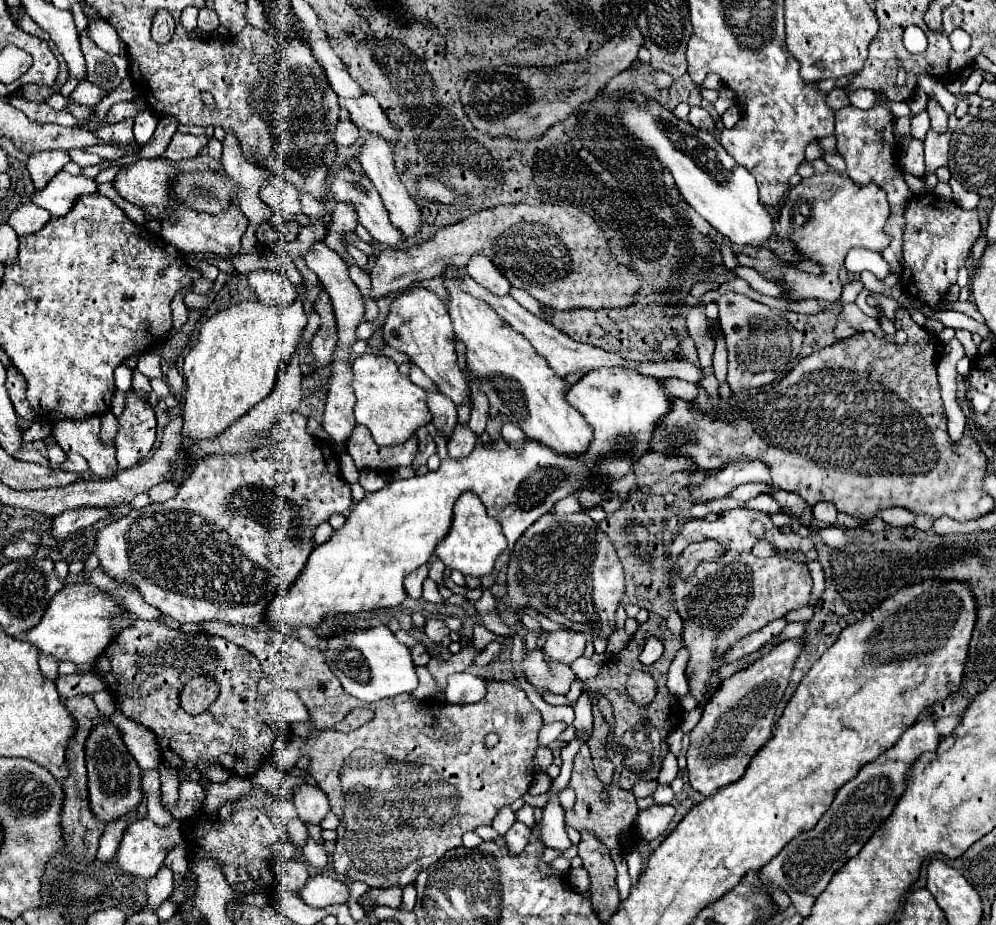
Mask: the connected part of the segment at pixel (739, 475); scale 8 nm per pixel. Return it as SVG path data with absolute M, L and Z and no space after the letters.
M735 460L733 464L727 464L721 472L715 476L707 476L705 482L701 482L693 492L693 500L715 500L727 496L735 486L747 484L747 482L765 482L771 484L769 478L769 466L761 464L761 460Z

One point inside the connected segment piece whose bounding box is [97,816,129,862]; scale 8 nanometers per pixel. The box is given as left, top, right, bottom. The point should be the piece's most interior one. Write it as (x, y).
(113, 832)

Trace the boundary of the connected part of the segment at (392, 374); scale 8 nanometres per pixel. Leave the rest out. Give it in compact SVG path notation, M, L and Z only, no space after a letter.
M363 354L357 356L351 364L353 370L353 392L357 398L355 420L371 430L377 444L401 444L405 442L419 426L431 420L431 414L425 406L425 390L415 386L407 376L401 376L397 364L383 354Z

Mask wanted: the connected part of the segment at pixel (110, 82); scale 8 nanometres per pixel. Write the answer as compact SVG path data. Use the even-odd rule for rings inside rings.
M89 28L79 34L81 50L87 64L87 80L103 90L115 90L123 78L129 76L127 58L105 54L93 40L89 38Z

